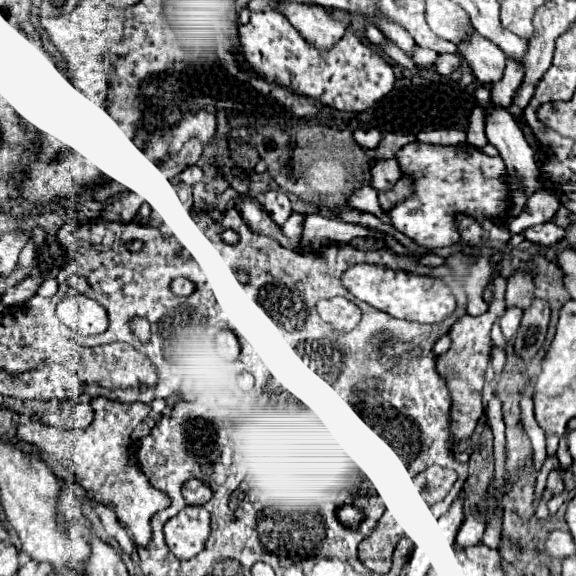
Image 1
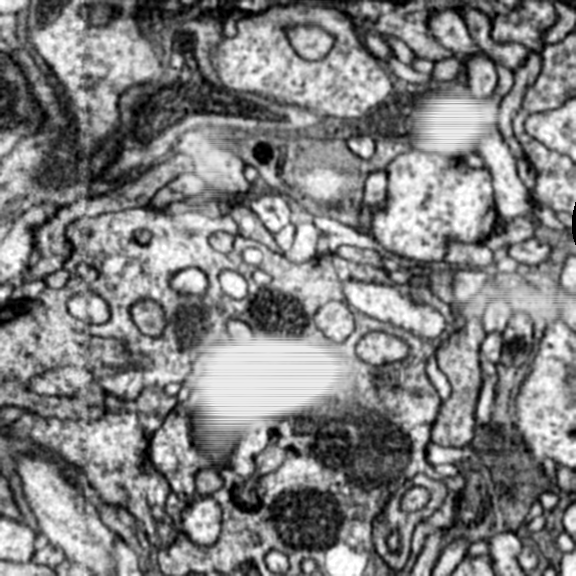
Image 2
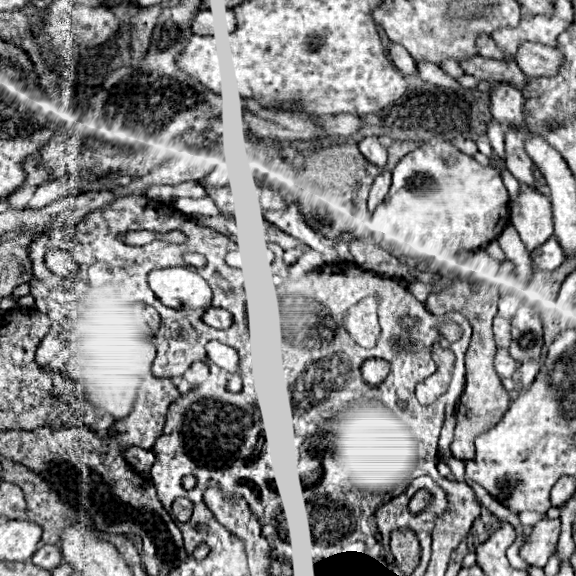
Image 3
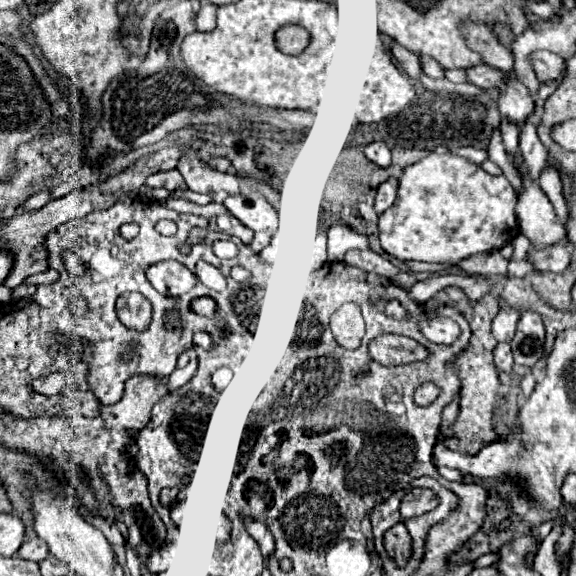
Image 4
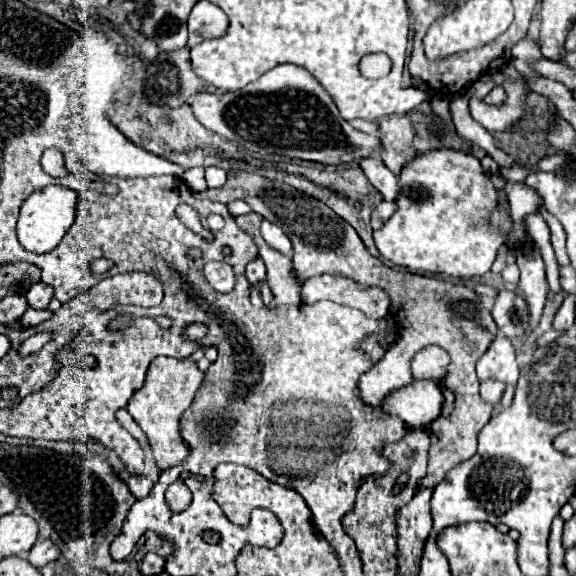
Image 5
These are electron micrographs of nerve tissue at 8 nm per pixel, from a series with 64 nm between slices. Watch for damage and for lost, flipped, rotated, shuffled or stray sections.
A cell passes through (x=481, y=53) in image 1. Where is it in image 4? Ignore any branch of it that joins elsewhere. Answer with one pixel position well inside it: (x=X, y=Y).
(x=516, y=103)

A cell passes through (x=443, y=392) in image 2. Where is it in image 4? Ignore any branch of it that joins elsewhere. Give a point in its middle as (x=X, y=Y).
(x=450, y=414)

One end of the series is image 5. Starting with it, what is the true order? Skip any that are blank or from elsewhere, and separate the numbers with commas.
5, 3, 4, 2, 1

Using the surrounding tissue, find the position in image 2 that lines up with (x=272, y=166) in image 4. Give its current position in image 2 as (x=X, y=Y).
(x=293, y=172)

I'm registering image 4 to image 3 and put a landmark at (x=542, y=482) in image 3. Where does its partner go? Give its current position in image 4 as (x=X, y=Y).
(x=554, y=486)

